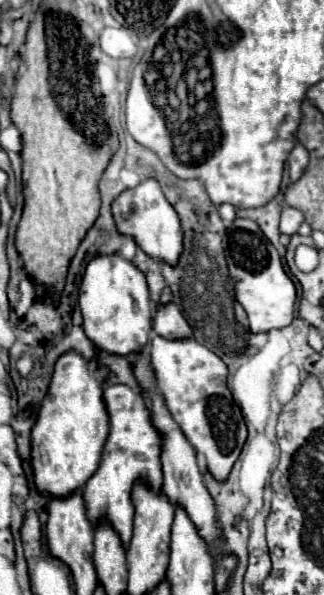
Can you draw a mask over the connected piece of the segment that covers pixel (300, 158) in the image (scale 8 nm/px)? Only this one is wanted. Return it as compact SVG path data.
M294 142L294 148L288 156L288 166L290 166L290 182L296 182L304 174L304 168L308 166L308 150L300 142Z

